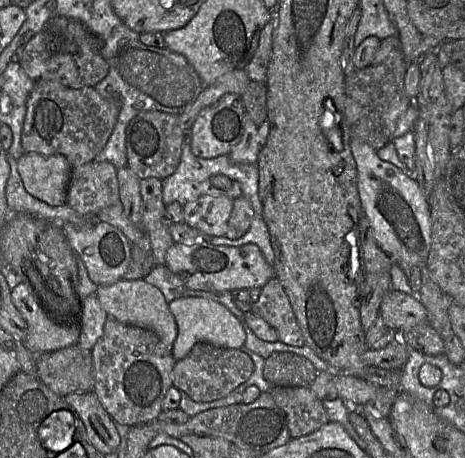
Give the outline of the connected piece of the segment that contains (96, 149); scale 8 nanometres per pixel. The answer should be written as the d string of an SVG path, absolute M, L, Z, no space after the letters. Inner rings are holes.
M48 80L35 82L26 105L21 140L24 153L34 152L45 156L60 154L67 158L72 167L95 160L106 146L121 110L119 99L107 99L101 96L94 87L74 89Z

